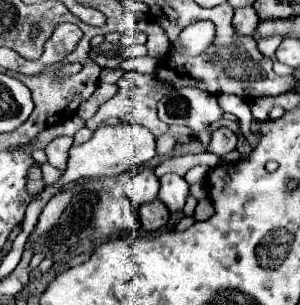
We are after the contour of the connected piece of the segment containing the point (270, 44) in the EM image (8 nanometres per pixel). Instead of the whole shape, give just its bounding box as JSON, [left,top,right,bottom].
[258,34,283,58]

